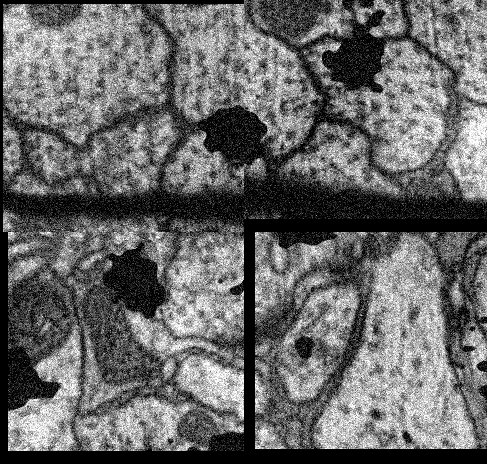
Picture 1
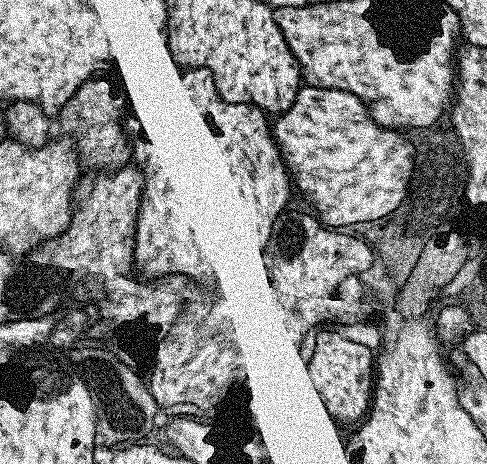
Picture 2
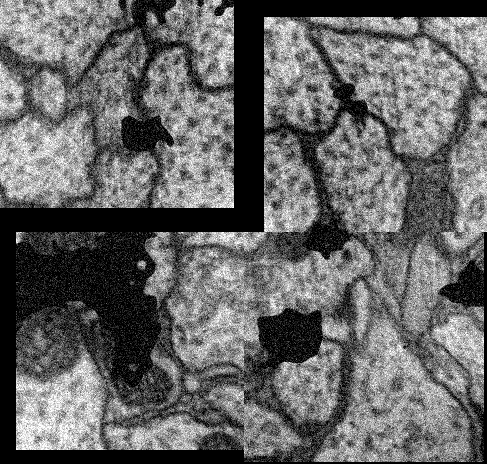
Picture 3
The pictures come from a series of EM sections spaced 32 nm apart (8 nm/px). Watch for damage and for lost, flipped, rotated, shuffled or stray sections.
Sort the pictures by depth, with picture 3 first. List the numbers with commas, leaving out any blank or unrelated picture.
3, 2, 1

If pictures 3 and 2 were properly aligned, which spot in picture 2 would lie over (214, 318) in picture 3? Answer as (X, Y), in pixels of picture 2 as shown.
(196, 360)

